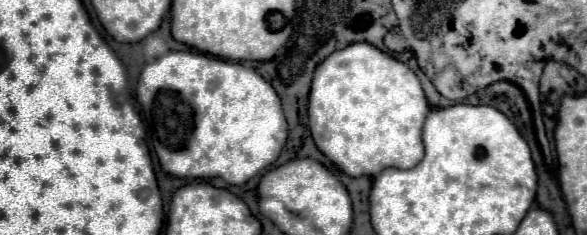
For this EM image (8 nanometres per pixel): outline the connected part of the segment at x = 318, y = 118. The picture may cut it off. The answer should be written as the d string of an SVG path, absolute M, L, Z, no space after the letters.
M370 43L334 51L314 73L308 125L316 147L346 175L374 177L386 167L412 169L424 157L422 125L430 111L416 73Z

